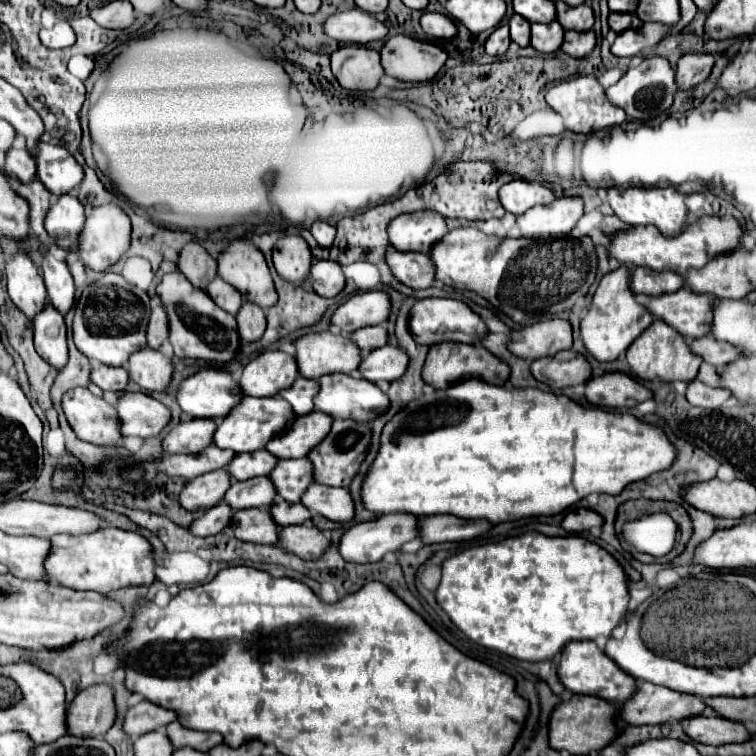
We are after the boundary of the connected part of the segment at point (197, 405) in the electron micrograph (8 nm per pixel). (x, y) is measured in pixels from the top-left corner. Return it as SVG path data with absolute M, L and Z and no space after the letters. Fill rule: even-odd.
M204 369L188 377L178 391L178 403L184 413L210 419L224 419L242 397L232 375L220 369Z

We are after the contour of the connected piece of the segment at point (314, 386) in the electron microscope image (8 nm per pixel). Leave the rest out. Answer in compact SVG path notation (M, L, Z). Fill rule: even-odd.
M298 377L290 389L280 391L280 395L292 405L296 415L306 415L314 409L314 397L318 395L318 381Z

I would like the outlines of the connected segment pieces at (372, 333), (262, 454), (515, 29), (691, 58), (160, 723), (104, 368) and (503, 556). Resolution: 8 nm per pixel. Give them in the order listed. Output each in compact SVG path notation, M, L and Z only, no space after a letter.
M386 325L364 327L364 329L354 331L352 339L364 353L368 353L368 351L374 351L374 349L378 349L378 347L388 343L388 329L386 329Z
M260 449L252 453L238 453L234 461L228 465L228 471L234 479L244 481L258 475L268 475L276 467L276 463L278 463L276 455L270 455L270 451Z
M512 15L510 17L510 37L516 41L520 47L530 45L530 21L524 19L522 15Z
M684 55L676 65L676 89L678 91L690 91L698 83L702 83L714 65L712 55Z
M140 701L138 705L130 707L124 719L124 731L132 737L138 737L142 733L150 733L156 729L164 729L168 723L176 721L178 715L172 709L164 709L154 705L152 701Z
M100 365L96 369L92 369L92 383L98 385L104 391L124 391L126 385L130 383L128 371L122 367L108 367L108 365Z
M530 531L500 543L464 549L444 561L436 599L456 627L474 643L520 661L546 661L556 659L570 641L596 639L600 635L610 637L628 613L630 593L626 571L600 545L594 545L580 535L546 537Z

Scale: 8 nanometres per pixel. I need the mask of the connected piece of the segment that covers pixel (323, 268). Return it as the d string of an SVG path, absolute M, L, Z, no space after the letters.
M316 261L312 265L310 281L314 291L322 297L336 297L346 285L342 265L336 261Z

